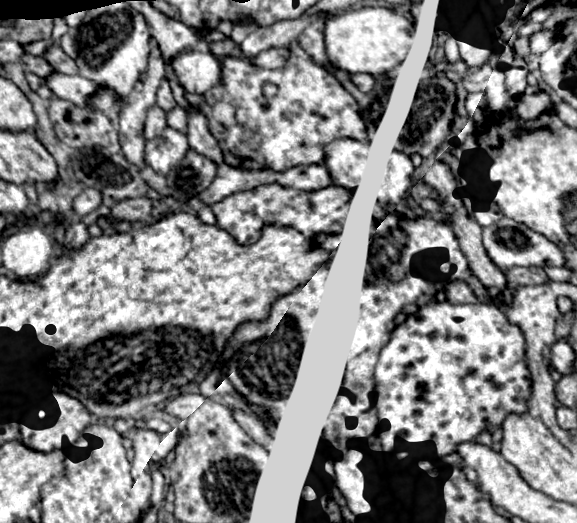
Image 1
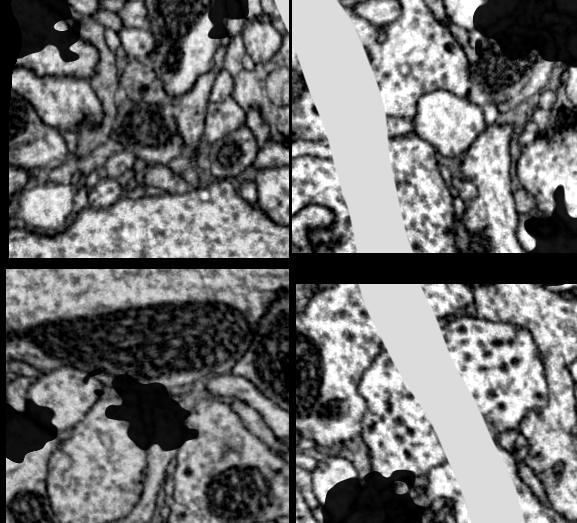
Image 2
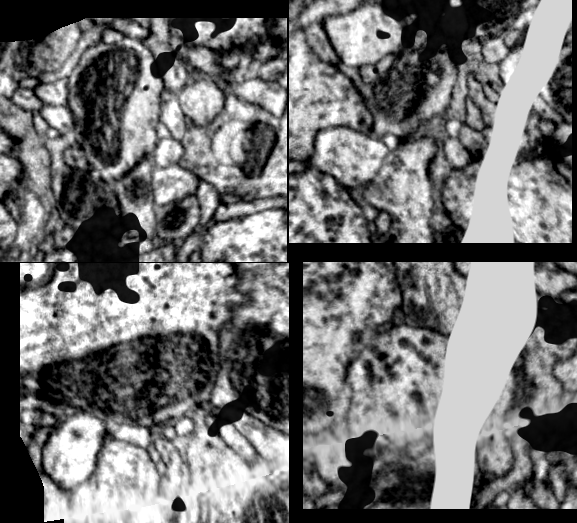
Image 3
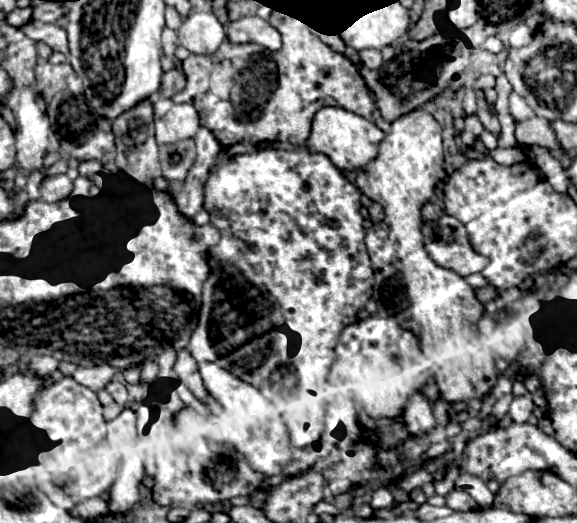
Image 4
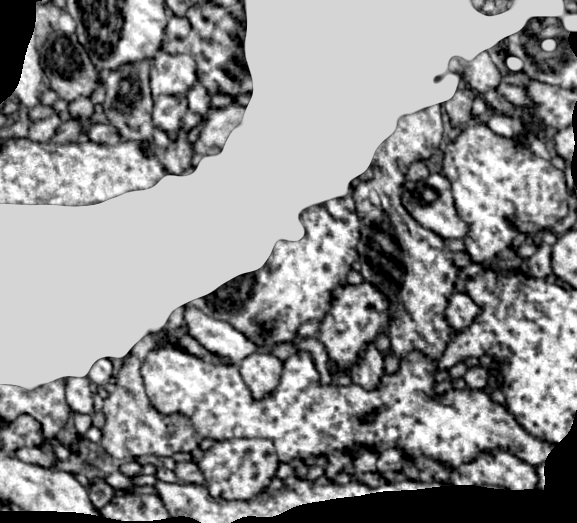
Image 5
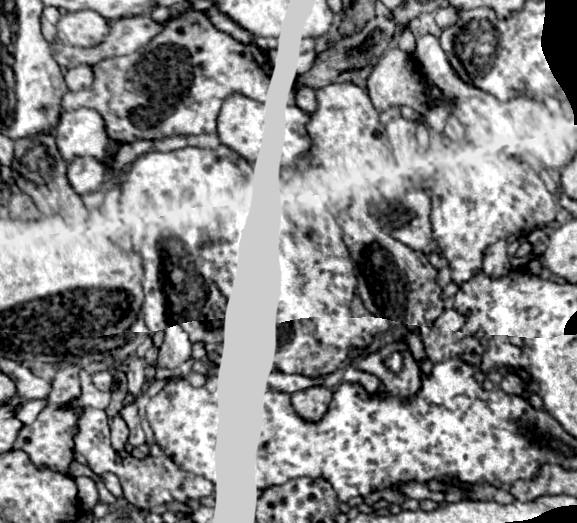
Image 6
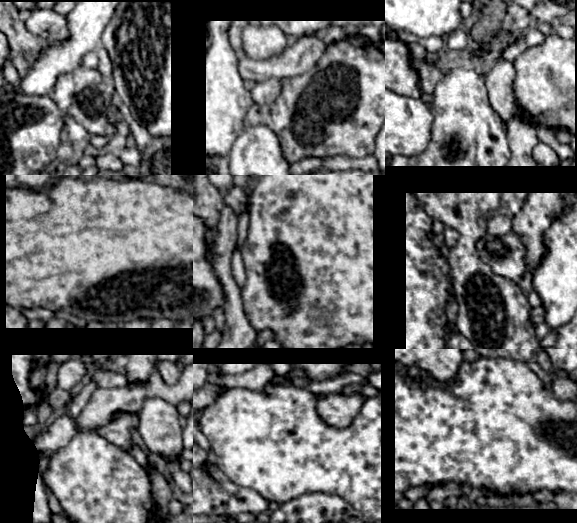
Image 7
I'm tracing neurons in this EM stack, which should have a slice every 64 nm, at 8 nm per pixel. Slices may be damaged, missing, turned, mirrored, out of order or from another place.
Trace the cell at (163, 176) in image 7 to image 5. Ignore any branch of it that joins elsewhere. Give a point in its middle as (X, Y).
(101, 134)

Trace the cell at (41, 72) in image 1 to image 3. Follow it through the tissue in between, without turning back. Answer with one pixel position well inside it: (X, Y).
(24, 98)

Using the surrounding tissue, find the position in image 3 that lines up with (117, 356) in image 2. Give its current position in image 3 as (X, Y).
(116, 396)

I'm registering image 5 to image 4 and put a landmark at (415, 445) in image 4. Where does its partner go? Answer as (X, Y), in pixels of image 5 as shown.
(371, 412)

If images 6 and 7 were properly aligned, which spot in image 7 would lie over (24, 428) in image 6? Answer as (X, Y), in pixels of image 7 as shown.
(95, 419)

